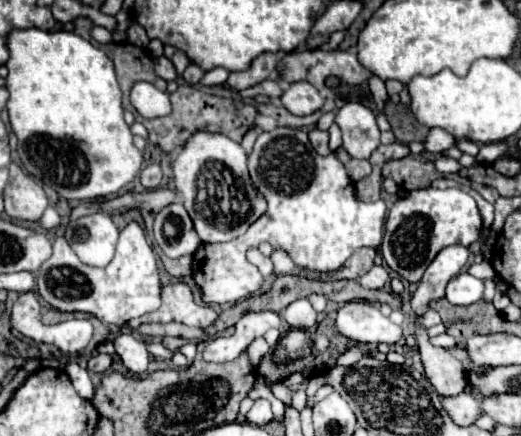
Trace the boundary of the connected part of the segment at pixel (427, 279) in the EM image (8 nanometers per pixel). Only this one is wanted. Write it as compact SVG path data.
M446 246L440 250L426 268L426 274L422 276L422 282L418 282L416 292L412 294L412 312L422 314L428 308L430 300L438 300L444 296L444 288L448 280L466 266L468 260L468 248L466 246Z

